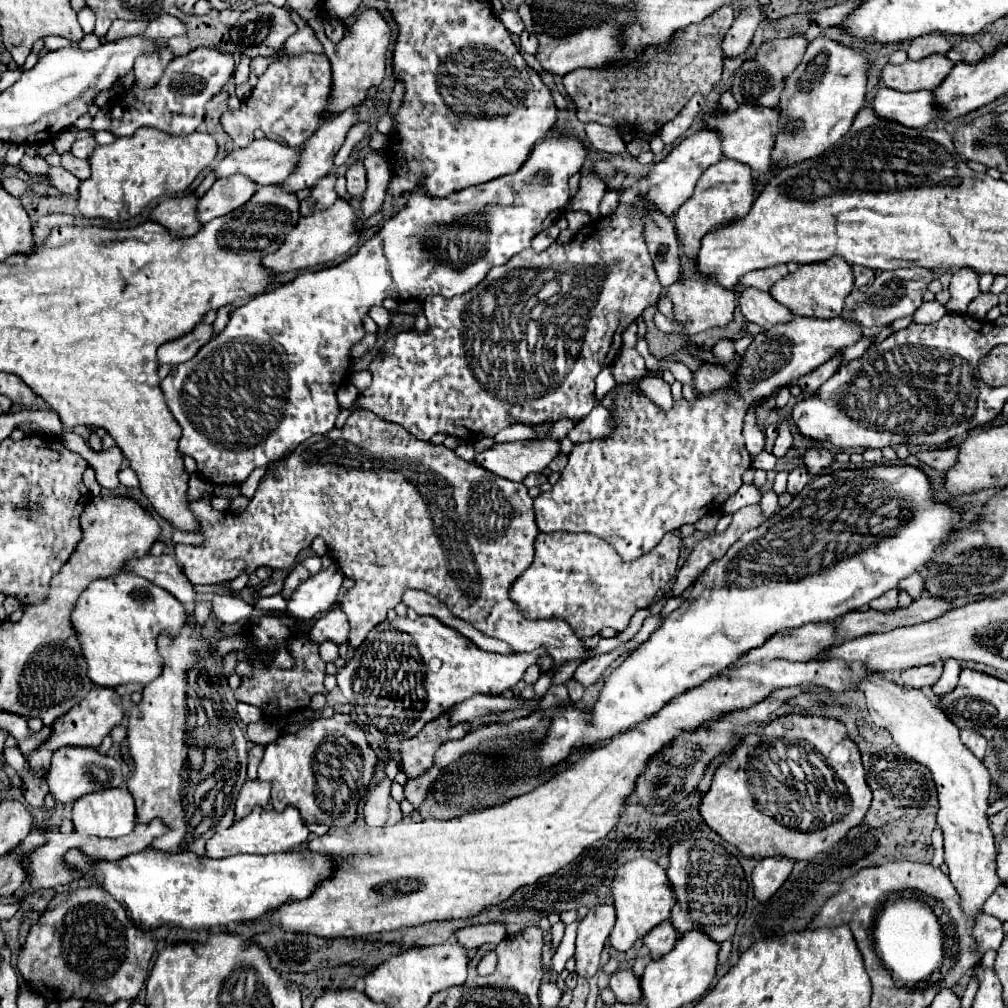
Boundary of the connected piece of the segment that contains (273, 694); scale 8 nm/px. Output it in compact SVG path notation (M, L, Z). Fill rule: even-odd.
M305 630L297 632L287 642L287 650L295 658L295 666L291 670L267 670L267 674L261 674L259 668L253 668L253 672L249 676L241 678L241 684L235 690L235 700L261 708L265 718L269 718L275 714L277 708L283 712L307 708L315 694L327 694L327 690L323 686L325 662L319 656L319 644L309 640L309 632L305 632Z

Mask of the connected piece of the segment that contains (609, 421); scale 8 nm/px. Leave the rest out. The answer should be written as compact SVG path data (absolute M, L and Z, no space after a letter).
M597 404L591 412L591 416L587 416L587 420L581 420L579 424L575 424L567 438L571 442L587 442L587 440L595 440L595 438L603 438L607 436L607 432L611 430L613 426L613 416L611 412L603 406L603 404Z

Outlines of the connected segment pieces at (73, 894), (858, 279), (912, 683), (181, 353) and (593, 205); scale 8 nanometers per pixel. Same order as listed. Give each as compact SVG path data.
M101 886L75 888L61 894L55 894L41 914L39 922L31 926L25 944L19 950L17 970L31 988L41 994L45 1000L63 1002L69 998L81 998L91 1002L103 1002L107 1006L115 1004L121 998L137 998L147 976L149 964L157 950L157 944L165 938L165 928L143 930L133 920L129 920L125 908L107 894Z
M853 266L853 274L855 274L855 286L867 286L871 284L871 280L875 278L875 272L871 268L863 268L863 266Z
M935 662L929 666L903 670L901 678L903 678L903 684L909 688L925 688L925 686L933 686L939 680L941 670L943 670L943 662Z
M197 324L187 336L181 336L177 340L171 340L163 346L159 346L159 362L161 364L181 364L191 360L201 346L207 344L207 340L211 340L215 336L215 330L211 324Z
M595 174L581 176L579 192L577 192L577 196L571 198L569 208L571 210L585 210L593 218L599 218L599 202L601 202L605 190L607 190L605 182L599 176L595 176Z

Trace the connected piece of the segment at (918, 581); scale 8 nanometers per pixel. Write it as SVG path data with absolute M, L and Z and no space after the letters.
M918 573L910 575L899 583L899 589L906 591L912 599L919 598L924 593L924 580Z

